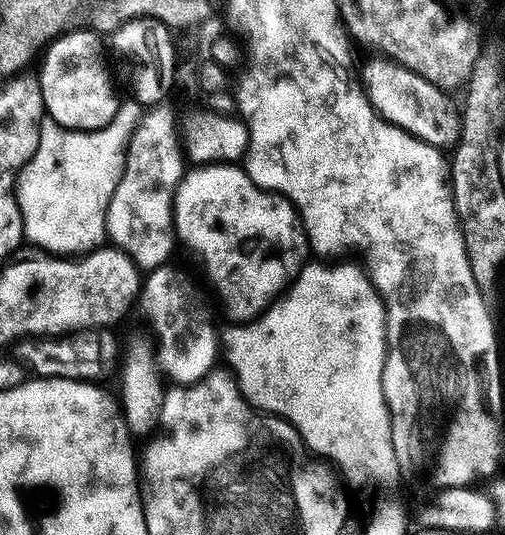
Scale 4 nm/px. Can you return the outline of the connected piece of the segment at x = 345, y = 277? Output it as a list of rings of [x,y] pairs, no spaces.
[[[307,263],[302,266],[298,276],[282,294],[281,298],[274,302],[265,313],[261,313],[252,321],[234,323],[230,330],[223,332],[220,337],[224,346],[224,357],[230,360],[232,376],[238,382],[238,389],[242,392],[242,398],[255,409],[275,417],[282,417],[302,436],[302,442],[310,450],[315,458],[329,463],[337,472],[342,472],[341,480],[355,481],[358,485],[366,485],[369,481],[394,481],[400,477],[400,470],[396,463],[396,451],[392,445],[392,427],[390,426],[390,406],[386,404],[384,387],[384,369],[388,354],[388,324],[386,303],[373,280],[368,276],[367,270],[358,265],[334,265],[338,263]]]

